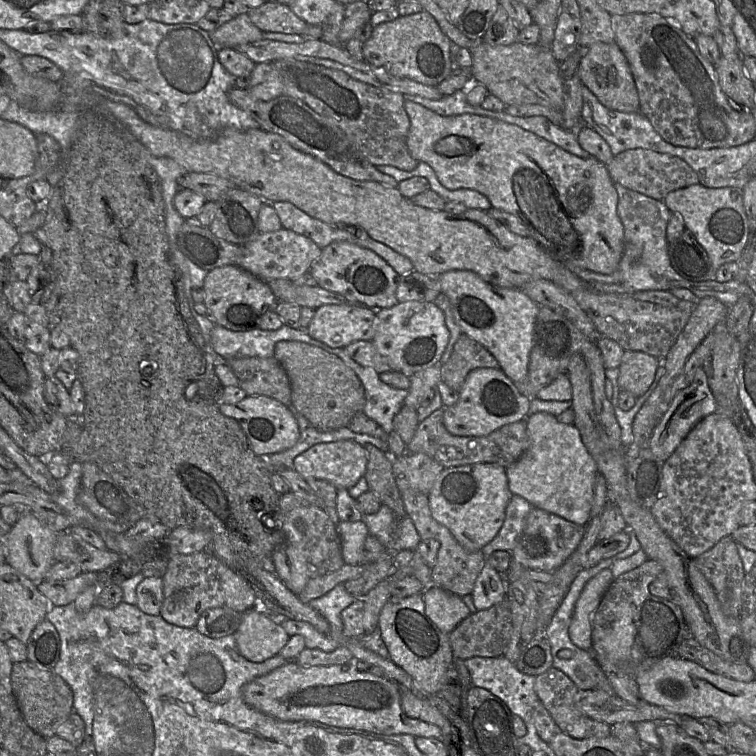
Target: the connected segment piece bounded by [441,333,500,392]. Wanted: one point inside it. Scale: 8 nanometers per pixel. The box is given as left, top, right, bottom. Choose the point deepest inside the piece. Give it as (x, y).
(468, 354)

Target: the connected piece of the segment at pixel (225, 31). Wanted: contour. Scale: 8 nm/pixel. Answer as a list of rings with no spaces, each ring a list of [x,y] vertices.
[[[247,13],[236,15],[214,32],[208,32],[218,49],[233,48],[264,39],[263,32],[250,20]]]

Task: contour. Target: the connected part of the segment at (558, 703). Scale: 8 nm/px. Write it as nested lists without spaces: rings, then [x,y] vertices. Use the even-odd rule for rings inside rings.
[[[551,667],[537,676],[534,691],[561,732],[578,740],[612,735],[611,726],[584,716],[576,708],[578,688],[562,671]]]

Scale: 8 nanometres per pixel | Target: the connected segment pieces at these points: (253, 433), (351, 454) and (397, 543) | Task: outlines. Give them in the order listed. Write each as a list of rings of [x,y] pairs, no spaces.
[[[246,396],[236,404],[219,404],[220,412],[236,419],[252,450],[260,457],[269,457],[292,447],[299,439],[299,426],[289,407],[267,396]]]
[[[352,440],[316,444],[296,456],[293,467],[303,478],[322,479],[349,489],[364,477],[365,447]]]
[[[385,504],[374,514],[364,514],[362,521],[369,534],[375,536],[387,551],[393,553],[404,549],[415,550],[421,540],[412,520],[407,515],[398,520]]]

